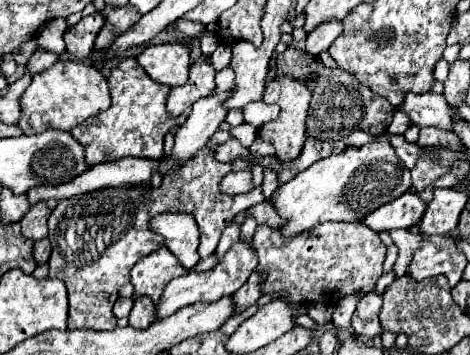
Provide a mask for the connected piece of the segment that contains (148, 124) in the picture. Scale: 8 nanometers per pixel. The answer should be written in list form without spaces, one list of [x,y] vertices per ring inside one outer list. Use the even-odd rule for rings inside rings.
[[[134,58],[124,60],[116,68],[112,68],[108,76],[108,88],[112,94],[112,106],[106,112],[88,118],[84,124],[72,128],[70,132],[84,146],[88,166],[124,156],[160,160],[164,156],[164,134],[172,126],[176,126],[176,120],[168,118],[166,114],[166,96],[170,88],[150,80],[144,70],[136,66]]]

